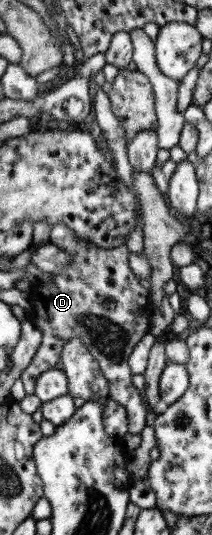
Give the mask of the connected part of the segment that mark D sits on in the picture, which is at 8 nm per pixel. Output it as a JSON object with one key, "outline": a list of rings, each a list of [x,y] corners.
{"outline":[[[63,223],[51,226],[48,242],[71,255],[71,262],[51,274],[49,280],[32,285],[31,311],[28,320],[40,331],[40,344],[32,361],[20,373],[25,395],[32,395],[40,373],[59,367],[60,352],[69,339],[77,337],[98,362],[108,385],[108,398],[116,401],[126,413],[126,433],[140,434],[146,423],[147,408],[142,391],[134,388],[128,368],[128,355],[140,338],[149,331],[147,289],[138,284],[128,263],[124,244],[102,249],[75,237]]]}

